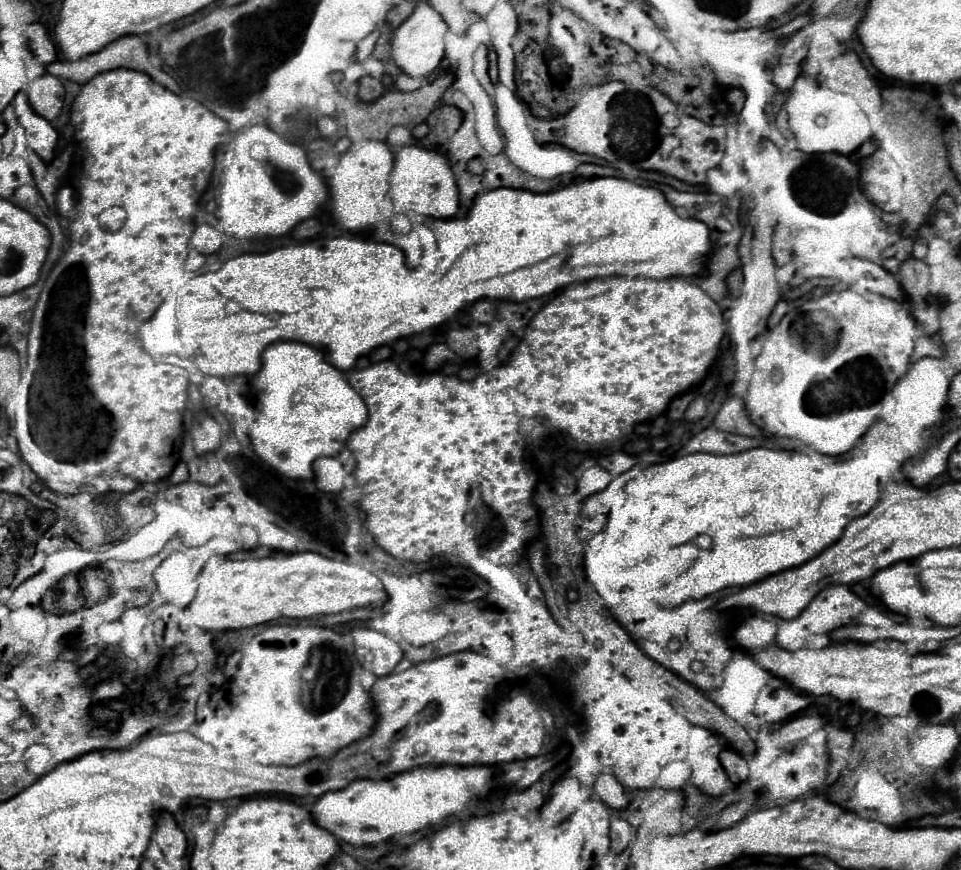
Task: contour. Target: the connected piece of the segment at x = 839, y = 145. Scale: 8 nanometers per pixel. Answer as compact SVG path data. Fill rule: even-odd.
M799 75L793 87L787 91L785 111L789 117L787 123L795 145L805 155L837 153L843 157L853 157L859 153L863 143L873 139L873 131L865 111L851 95L831 91L829 87L823 87L815 79L805 75Z

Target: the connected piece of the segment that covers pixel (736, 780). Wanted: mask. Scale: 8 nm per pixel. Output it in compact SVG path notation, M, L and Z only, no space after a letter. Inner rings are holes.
M723 749L719 755L719 761L727 773L727 777L731 779L733 785L739 785L743 781L747 781L749 777L749 767L747 767L747 759L741 757L739 753L735 753L733 749Z

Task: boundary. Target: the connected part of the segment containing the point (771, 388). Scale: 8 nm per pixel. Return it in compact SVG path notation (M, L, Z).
M845 289L805 301L769 331L761 355L755 359L755 373L751 375L745 395L751 423L771 435L801 439L825 455L849 451L879 417L883 395L887 395L907 373L919 333L923 333L923 329L911 311L887 297L865 299L863 295Z

